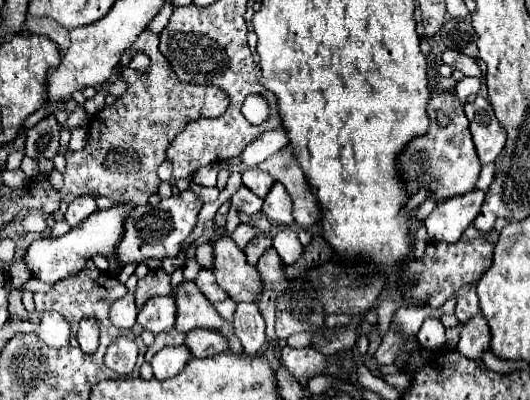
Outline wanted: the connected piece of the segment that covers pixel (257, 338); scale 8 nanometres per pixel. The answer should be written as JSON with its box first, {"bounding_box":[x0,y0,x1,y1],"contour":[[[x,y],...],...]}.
{"bounding_box":[233,303,265,355],"contour":[[[239,303],[233,319],[235,335],[243,343],[249,355],[261,351],[265,345],[265,321],[257,309],[257,303]]]}

